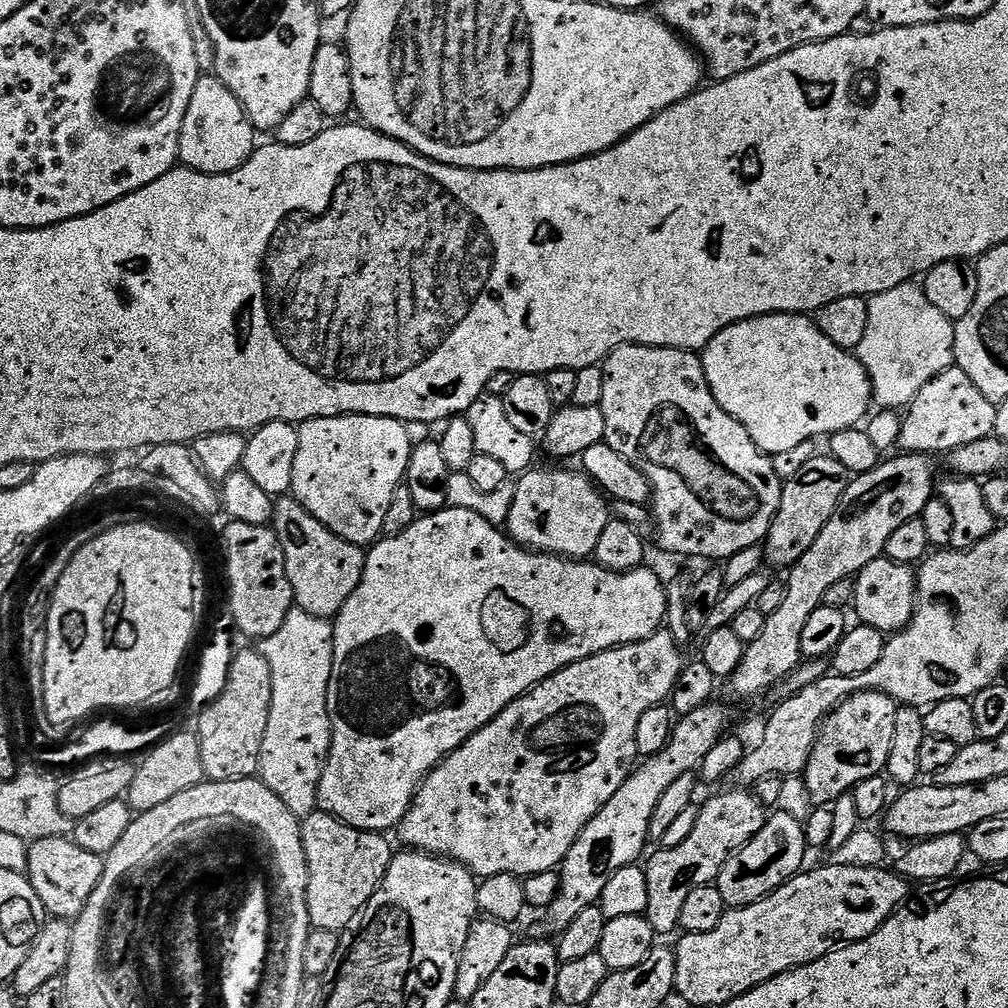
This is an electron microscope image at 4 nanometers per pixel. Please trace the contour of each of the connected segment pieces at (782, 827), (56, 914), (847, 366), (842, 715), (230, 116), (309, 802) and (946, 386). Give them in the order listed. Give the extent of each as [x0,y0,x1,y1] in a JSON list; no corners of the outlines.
[[715,810,808,909],[26,836,106,921],[702,312,874,457],[802,692,897,806],[179,74,258,176],[258,607,334,818],[899,367,997,454]]

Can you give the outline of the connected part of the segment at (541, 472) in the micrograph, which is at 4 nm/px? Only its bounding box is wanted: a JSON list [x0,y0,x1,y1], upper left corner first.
[506,468,610,558]

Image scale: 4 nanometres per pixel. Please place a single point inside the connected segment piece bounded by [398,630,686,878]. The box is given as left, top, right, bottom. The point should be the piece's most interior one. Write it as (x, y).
(512, 799)

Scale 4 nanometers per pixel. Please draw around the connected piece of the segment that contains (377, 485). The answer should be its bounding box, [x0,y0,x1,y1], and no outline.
[291,416,414,546]

